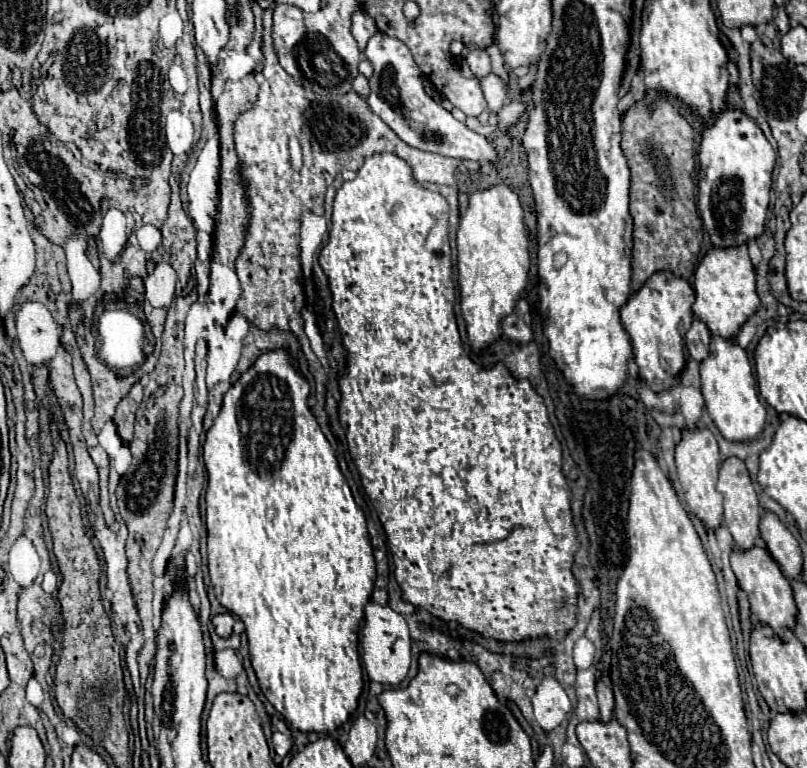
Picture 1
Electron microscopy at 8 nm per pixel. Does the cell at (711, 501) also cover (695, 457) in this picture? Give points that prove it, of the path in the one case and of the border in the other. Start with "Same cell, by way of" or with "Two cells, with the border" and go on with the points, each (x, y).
Same cell, by way of (711, 496)

